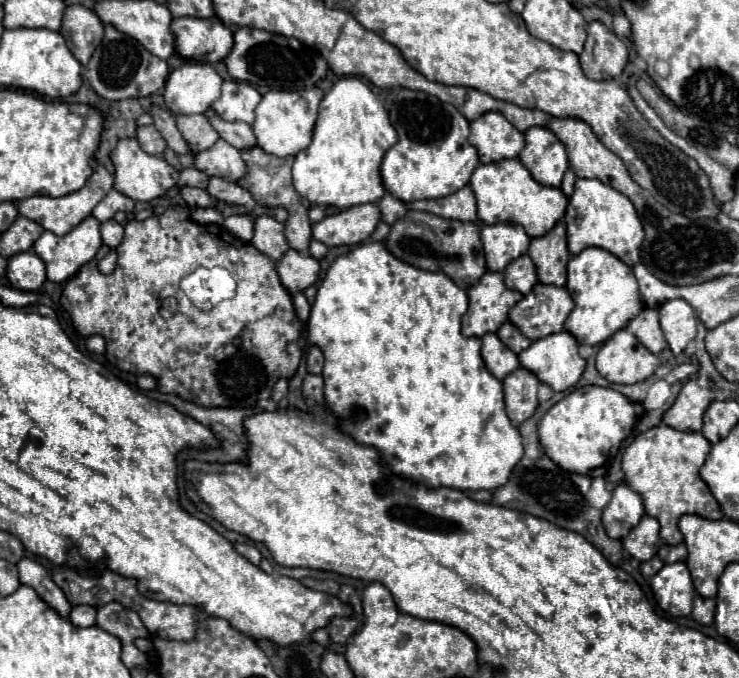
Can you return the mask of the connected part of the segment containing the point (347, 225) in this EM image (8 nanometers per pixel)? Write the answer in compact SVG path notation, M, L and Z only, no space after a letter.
M366 203L324 217L322 221L312 225L312 233L316 241L328 247L358 245L372 235L378 221L380 221L378 205Z

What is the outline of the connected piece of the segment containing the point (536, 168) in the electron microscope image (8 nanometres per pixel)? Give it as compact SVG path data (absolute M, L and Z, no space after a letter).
M532 127L526 131L526 147L518 159L538 183L550 187L560 187L568 169L568 155L562 141L546 127Z

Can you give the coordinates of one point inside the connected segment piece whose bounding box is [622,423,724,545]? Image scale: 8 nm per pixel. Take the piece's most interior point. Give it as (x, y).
(662, 464)

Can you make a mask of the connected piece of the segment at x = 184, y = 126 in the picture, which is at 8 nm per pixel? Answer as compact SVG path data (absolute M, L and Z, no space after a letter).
M204 113L190 117L176 117L176 123L184 139L190 143L192 151L206 151L220 139L218 131L212 127L212 123Z

